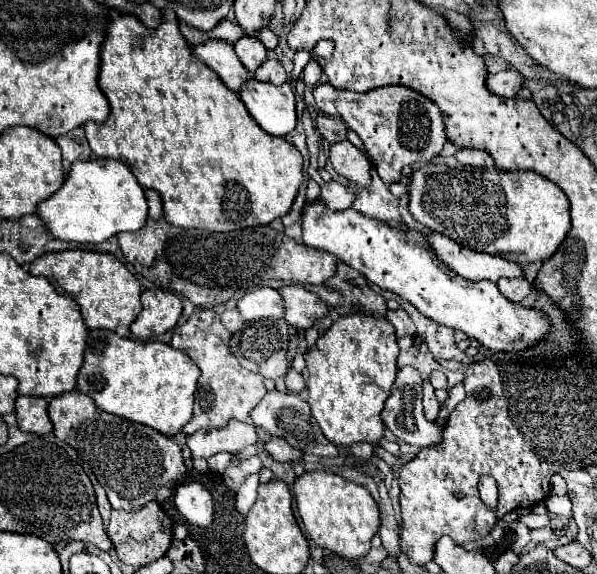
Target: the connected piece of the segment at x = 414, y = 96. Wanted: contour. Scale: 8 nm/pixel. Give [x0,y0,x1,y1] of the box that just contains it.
[313,83,447,185]

